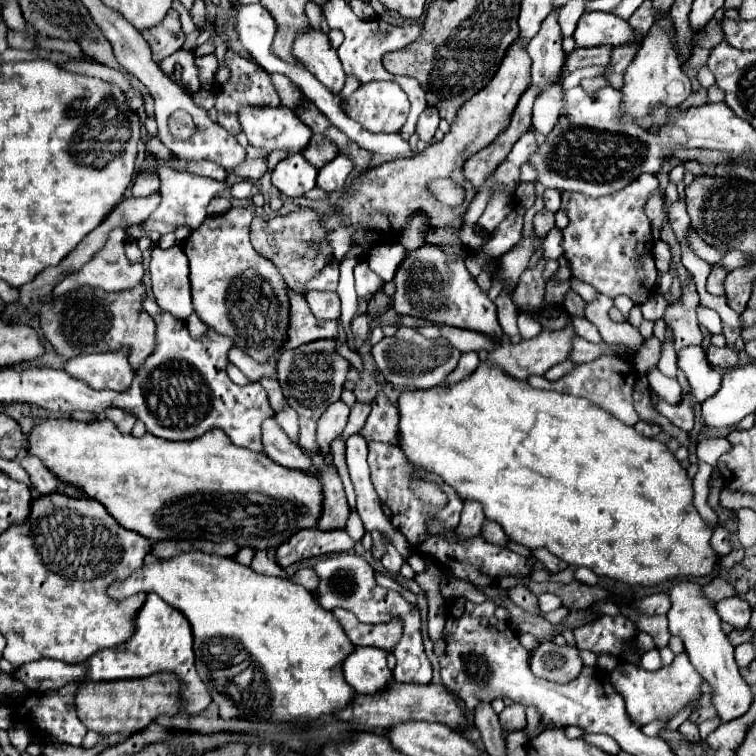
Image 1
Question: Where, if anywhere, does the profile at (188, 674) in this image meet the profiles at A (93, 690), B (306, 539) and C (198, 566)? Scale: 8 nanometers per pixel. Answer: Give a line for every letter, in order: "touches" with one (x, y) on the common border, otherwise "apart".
A: touches (146, 676)
B: apart
C: touches (192, 636)

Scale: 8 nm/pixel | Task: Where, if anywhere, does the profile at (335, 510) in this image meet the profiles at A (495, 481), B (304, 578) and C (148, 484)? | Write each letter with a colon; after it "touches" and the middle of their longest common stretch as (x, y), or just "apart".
A: apart
B: apart
C: touches (321, 500)

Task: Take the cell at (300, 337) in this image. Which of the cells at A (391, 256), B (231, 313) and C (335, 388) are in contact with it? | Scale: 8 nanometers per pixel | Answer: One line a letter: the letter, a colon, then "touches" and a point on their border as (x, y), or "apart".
A: apart
B: touches (289, 317)
C: touches (308, 342)

